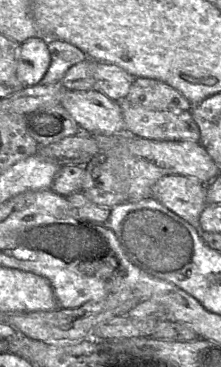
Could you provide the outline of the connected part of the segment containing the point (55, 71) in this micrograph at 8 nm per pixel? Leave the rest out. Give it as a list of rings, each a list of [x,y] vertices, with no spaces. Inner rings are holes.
[[[47,38],[47,42],[51,62],[41,84],[60,84],[61,79],[71,66],[88,58],[81,49],[63,40]]]

